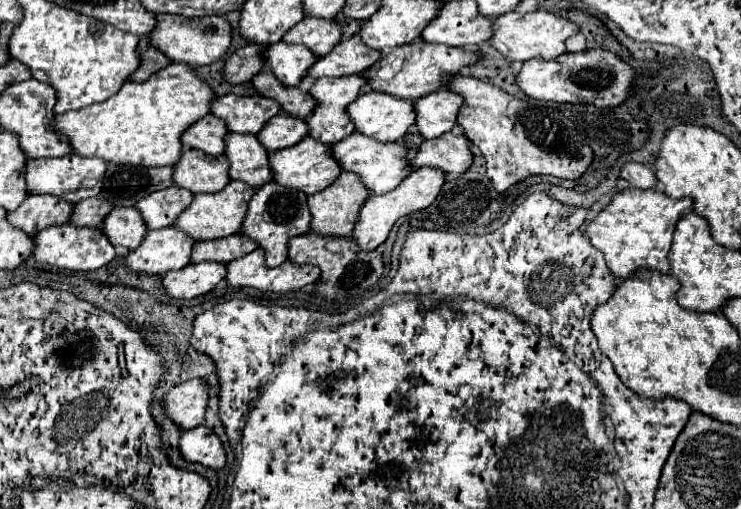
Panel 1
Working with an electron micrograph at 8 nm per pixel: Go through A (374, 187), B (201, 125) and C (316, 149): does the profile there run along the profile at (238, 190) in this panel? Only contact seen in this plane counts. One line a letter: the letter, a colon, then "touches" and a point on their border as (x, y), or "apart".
A: apart
B: apart
C: apart

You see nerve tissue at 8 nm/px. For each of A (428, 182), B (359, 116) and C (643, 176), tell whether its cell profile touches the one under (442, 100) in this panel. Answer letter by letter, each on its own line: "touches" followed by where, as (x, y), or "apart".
A: apart
B: touches (414, 113)
C: apart

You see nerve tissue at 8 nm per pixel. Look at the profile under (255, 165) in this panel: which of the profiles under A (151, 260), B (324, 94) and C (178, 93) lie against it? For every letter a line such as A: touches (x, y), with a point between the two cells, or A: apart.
A: apart
B: apart
C: apart

